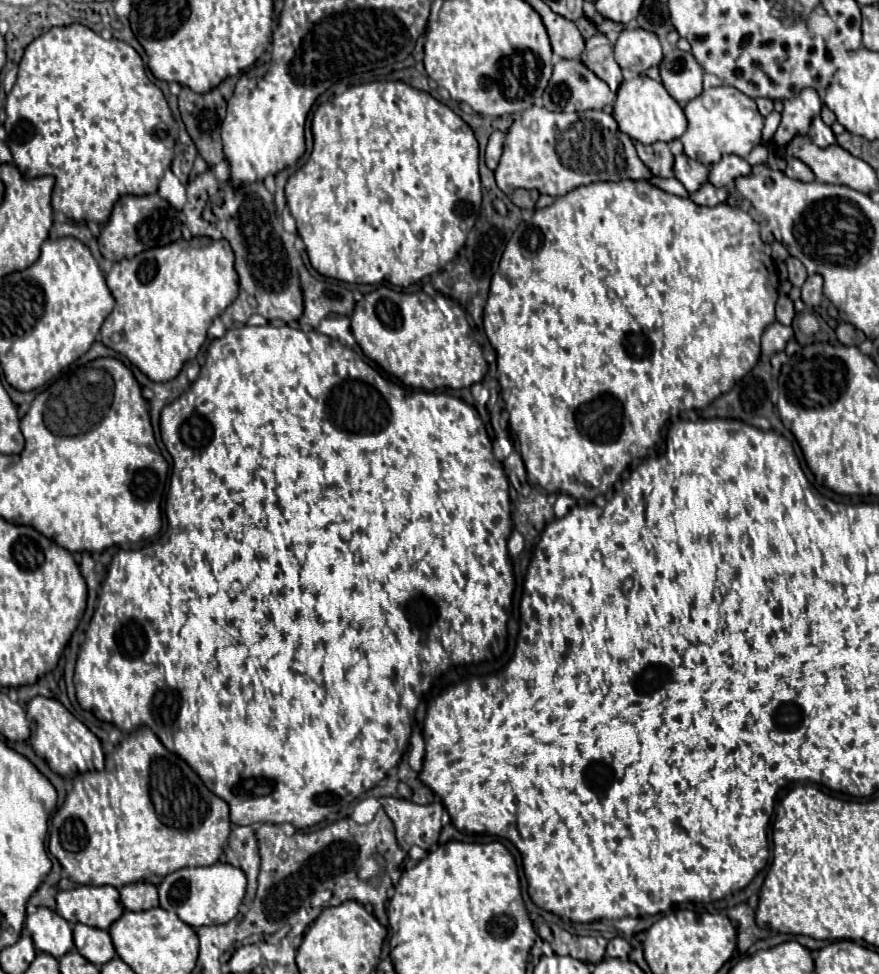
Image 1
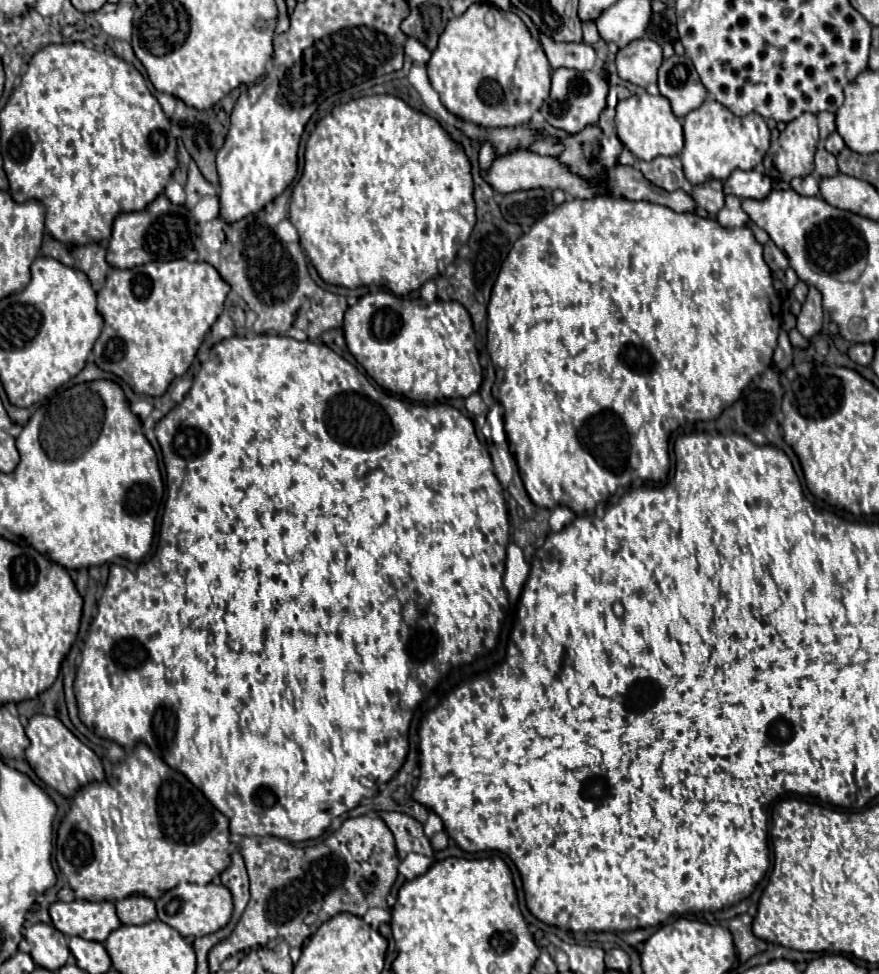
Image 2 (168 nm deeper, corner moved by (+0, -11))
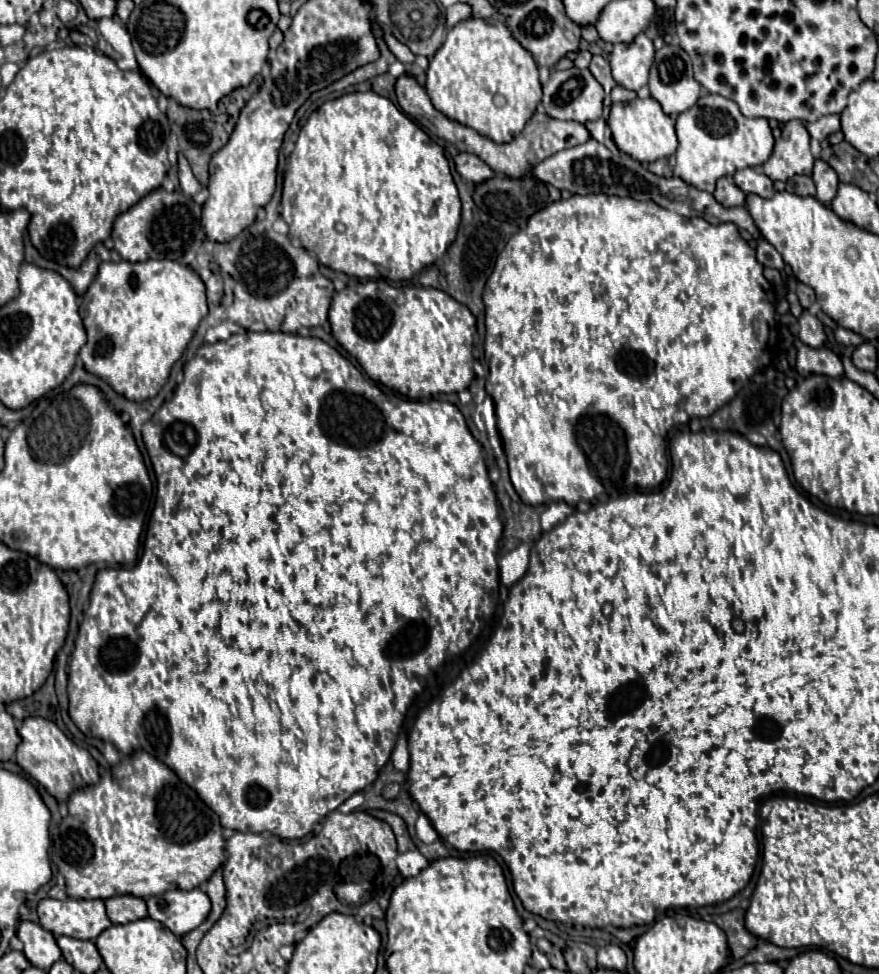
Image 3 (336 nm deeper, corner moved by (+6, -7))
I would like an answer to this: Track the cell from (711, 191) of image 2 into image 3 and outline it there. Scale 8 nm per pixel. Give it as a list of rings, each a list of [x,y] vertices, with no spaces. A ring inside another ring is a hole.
[[[722,177],[716,183],[716,191],[714,197],[724,205],[724,207],[736,207],[736,205],[746,205],[746,193],[742,189],[738,189],[732,181],[732,177]]]

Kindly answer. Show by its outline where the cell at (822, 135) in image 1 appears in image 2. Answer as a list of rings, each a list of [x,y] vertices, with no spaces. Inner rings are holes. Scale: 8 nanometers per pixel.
[[[820,143],[816,149],[816,169],[814,169],[816,177],[832,177],[838,173],[838,163],[836,163],[836,155],[832,155],[830,151],[824,149],[824,145]]]

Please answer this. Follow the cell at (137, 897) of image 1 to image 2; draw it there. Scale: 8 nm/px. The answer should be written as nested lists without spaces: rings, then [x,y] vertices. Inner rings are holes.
[[[130,895],[116,903],[118,919],[124,925],[144,925],[156,919],[156,907],[150,897],[144,895]]]

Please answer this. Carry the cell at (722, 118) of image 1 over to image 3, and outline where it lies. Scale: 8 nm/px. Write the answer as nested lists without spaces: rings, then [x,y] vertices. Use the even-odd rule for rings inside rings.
[[[720,95],[700,97],[694,107],[680,113],[676,119],[676,135],[680,145],[676,151],[674,175],[708,193],[714,191],[720,177],[734,175],[738,169],[762,165],[774,149],[768,121],[764,117],[744,117],[734,101]]]

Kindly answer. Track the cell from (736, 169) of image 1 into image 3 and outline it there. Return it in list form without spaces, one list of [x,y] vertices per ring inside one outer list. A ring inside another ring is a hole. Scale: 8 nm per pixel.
[[[740,169],[734,173],[734,183],[744,191],[744,193],[756,193],[760,197],[772,197],[774,187],[772,181],[766,175],[756,173],[754,169]]]

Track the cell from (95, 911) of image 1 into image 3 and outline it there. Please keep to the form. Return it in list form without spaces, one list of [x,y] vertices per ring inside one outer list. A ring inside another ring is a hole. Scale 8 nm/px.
[[[46,897],[38,903],[38,917],[40,925],[54,937],[68,935],[88,941],[94,941],[104,929],[112,925],[102,899],[86,901],[68,897],[66,901],[58,901]]]

